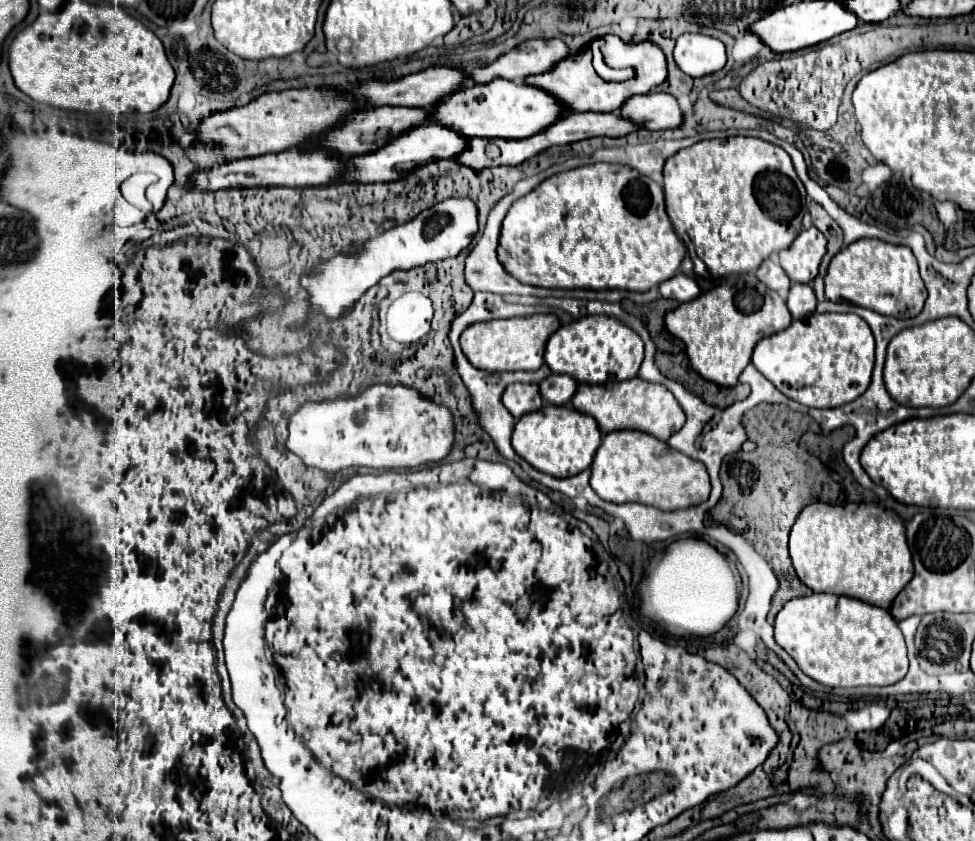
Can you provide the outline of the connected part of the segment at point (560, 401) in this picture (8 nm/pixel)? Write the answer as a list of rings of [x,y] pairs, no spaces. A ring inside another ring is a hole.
[[[549,375],[539,383],[539,393],[549,405],[567,405],[577,389],[573,377],[567,375]]]

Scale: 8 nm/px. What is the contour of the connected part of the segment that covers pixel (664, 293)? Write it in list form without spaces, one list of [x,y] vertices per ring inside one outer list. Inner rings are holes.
[[[677,273],[675,277],[671,277],[669,281],[661,283],[661,297],[663,299],[675,299],[679,303],[687,303],[687,301],[693,301],[701,289],[699,285],[695,283],[695,279],[683,275],[683,273]]]

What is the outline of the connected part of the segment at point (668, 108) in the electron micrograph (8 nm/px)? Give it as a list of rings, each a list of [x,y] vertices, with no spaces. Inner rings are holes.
[[[647,93],[631,97],[619,111],[621,115],[645,125],[645,129],[677,129],[683,123],[683,111],[669,93]]]

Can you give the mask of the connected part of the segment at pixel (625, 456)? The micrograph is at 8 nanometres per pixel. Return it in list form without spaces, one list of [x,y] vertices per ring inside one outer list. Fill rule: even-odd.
[[[629,429],[611,431],[603,437],[591,465],[591,487],[605,501],[637,501],[661,511],[675,511],[699,505],[707,501],[711,491],[709,475],[701,461],[695,461],[671,449],[667,443],[655,439],[649,433]]]

